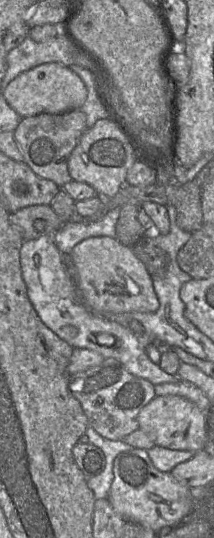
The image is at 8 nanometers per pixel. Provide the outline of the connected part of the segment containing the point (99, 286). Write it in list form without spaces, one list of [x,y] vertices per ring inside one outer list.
[[[107,236],[90,237],[74,247],[71,259],[79,275],[79,293],[90,310],[99,314],[152,313],[158,310],[159,300],[154,290],[152,277],[133,253],[132,247],[125,246],[118,239]]]

